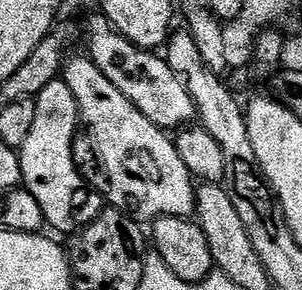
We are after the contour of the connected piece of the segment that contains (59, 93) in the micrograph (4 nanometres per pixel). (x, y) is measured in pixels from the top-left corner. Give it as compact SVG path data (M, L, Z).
M64 79L48 83L36 98L36 123L20 150L22 185L40 203L47 226L55 234L73 235L102 214L104 197L86 186L78 165L74 162L74 132L80 129L80 114L76 95Z

